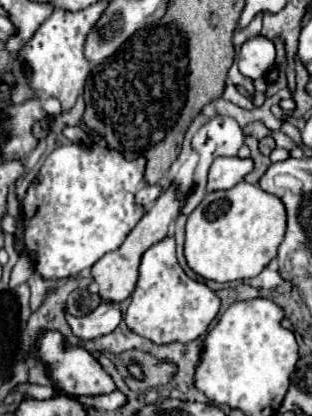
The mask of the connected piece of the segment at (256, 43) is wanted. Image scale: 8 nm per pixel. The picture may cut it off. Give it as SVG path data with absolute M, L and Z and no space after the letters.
M255 36L247 40L239 54L239 70L241 74L257 80L265 78L275 64L275 44L263 36Z

